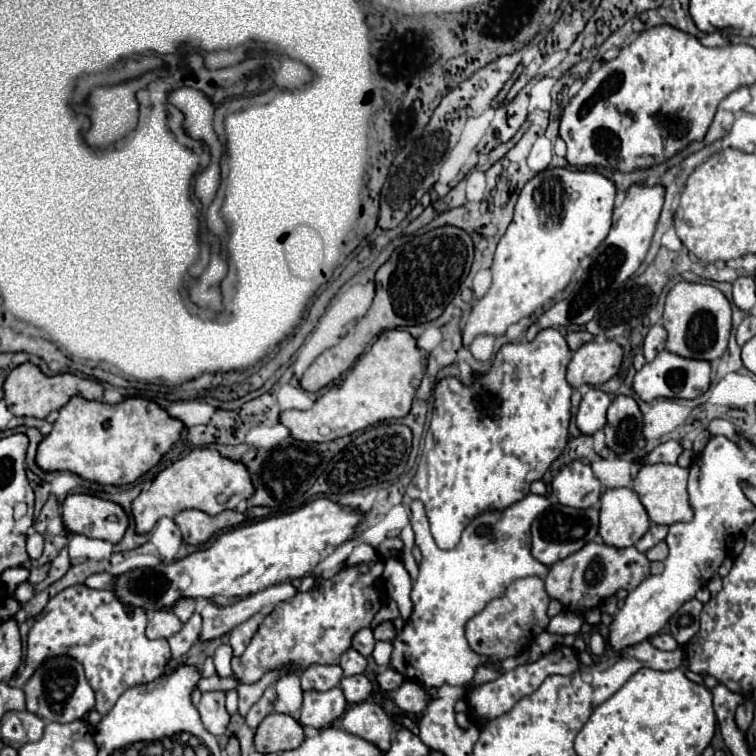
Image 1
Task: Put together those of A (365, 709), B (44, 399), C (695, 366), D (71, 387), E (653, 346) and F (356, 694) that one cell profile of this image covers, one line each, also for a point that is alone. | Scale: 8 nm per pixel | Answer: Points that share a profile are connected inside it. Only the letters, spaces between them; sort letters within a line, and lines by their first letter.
A
B D
C
E
F

